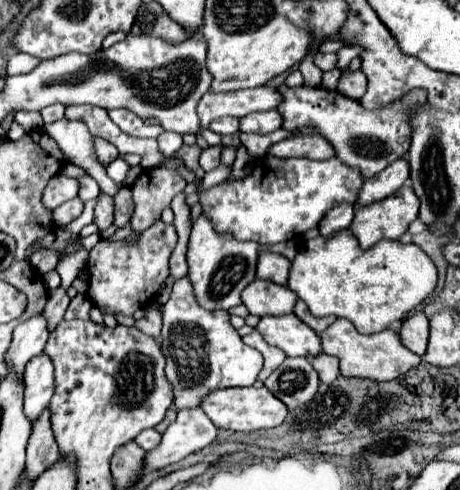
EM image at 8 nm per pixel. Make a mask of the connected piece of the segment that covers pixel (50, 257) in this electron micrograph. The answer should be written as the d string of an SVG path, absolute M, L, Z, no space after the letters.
M45 249L39 253L33 253L33 257L29 259L31 265L35 265L35 269L43 275L47 271L53 271L57 267L57 251L53 249Z

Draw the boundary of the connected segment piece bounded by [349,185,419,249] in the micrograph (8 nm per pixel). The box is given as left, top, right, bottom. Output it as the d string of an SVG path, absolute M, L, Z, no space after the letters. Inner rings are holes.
M403 185L391 197L357 209L349 229L355 233L363 249L371 249L371 245L383 239L401 239L401 235L417 219L417 213L419 199L411 185Z

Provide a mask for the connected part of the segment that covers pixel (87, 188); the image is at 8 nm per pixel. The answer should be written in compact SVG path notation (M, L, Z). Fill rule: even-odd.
M85 175L85 177L81 177L81 179L79 179L79 183L81 183L81 189L79 189L79 197L81 197L83 201L95 199L95 197L99 195L99 185L97 185L97 181L95 181L93 177Z

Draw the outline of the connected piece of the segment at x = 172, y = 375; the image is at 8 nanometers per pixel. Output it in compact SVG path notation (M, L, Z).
M187 277L175 281L171 297L163 305L161 349L167 359L165 375L173 387L177 411L201 407L199 401L215 389L251 387L263 367L263 355L241 341L229 323L229 313L209 313L197 305Z

